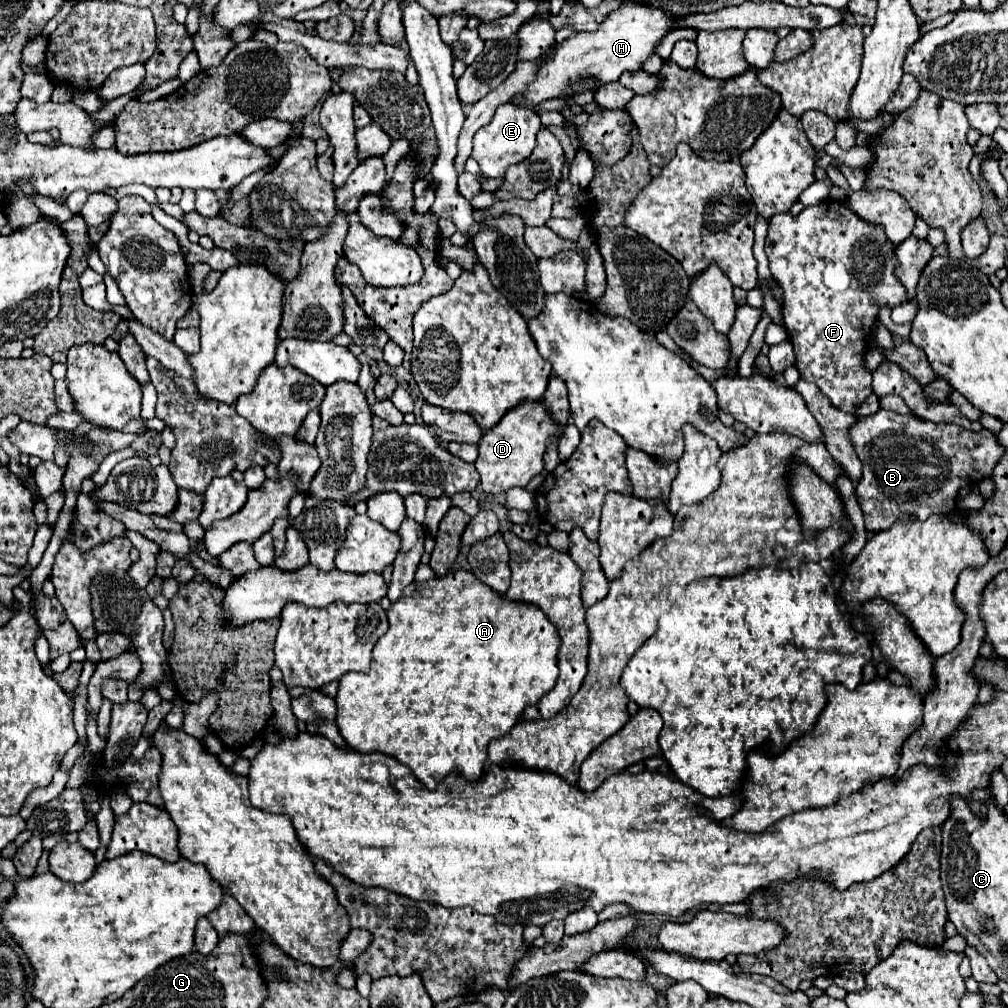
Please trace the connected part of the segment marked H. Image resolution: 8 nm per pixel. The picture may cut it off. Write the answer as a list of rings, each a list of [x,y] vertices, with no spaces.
[[[645,3],[621,5],[607,15],[607,19],[599,25],[597,31],[575,33],[573,37],[557,45],[555,55],[539,69],[531,89],[527,89],[525,95],[513,97],[513,103],[521,107],[535,107],[545,99],[559,97],[559,93],[563,93],[563,89],[567,85],[573,85],[577,79],[595,75],[605,85],[617,81],[625,71],[639,71],[643,63],[655,55],[657,45],[679,19],[679,15],[665,13],[661,7],[649,7]]]

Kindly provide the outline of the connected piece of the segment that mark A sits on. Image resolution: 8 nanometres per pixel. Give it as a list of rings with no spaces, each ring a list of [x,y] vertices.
[[[459,569],[459,571],[449,571],[445,577],[435,577],[425,583],[411,583],[403,589],[403,595],[391,603],[389,611],[389,631],[377,641],[373,647],[373,661],[369,673],[347,673],[339,681],[339,693],[335,697],[339,717],[337,717],[337,727],[347,745],[359,753],[385,753],[395,757],[397,761],[409,765],[409,769],[415,773],[415,777],[427,787],[427,789],[437,789],[437,785],[451,775],[453,771],[459,771],[459,775],[467,781],[475,781],[481,775],[483,769],[483,755],[487,751],[487,745],[491,739],[499,739],[503,735],[509,735],[511,729],[521,721],[519,717],[523,715],[523,709],[529,705],[535,705],[543,695],[547,695],[557,681],[559,675],[559,631],[555,625],[545,617],[543,609],[539,609],[533,603],[525,601],[511,601],[485,583],[481,583],[471,571]]]

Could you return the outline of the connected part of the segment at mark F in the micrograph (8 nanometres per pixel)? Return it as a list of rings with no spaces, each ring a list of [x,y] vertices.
[[[823,199],[821,205],[817,203],[813,207],[805,207],[795,217],[791,213],[771,217],[765,253],[771,277],[783,289],[783,325],[789,331],[789,341],[795,351],[795,367],[801,379],[815,383],[837,409],[857,413],[859,405],[873,393],[871,371],[865,367],[865,351],[869,335],[873,335],[877,325],[879,309],[893,309],[907,301],[907,289],[895,275],[895,245],[887,239],[883,225],[861,219],[843,201]]]

